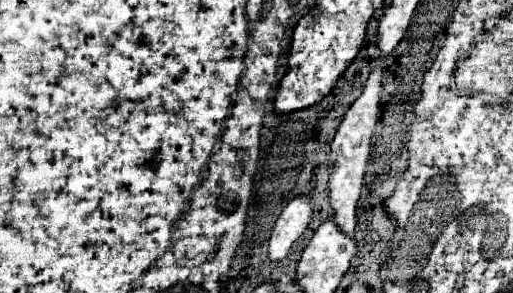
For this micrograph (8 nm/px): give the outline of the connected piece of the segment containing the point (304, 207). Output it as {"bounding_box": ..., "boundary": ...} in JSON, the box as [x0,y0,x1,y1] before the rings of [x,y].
{"bounding_box":[268,195,312,261],"boundary":[[[296,195],[294,199],[290,199],[272,229],[270,249],[268,249],[270,259],[272,261],[284,259],[292,243],[306,231],[310,221],[312,221],[312,197]]]}

